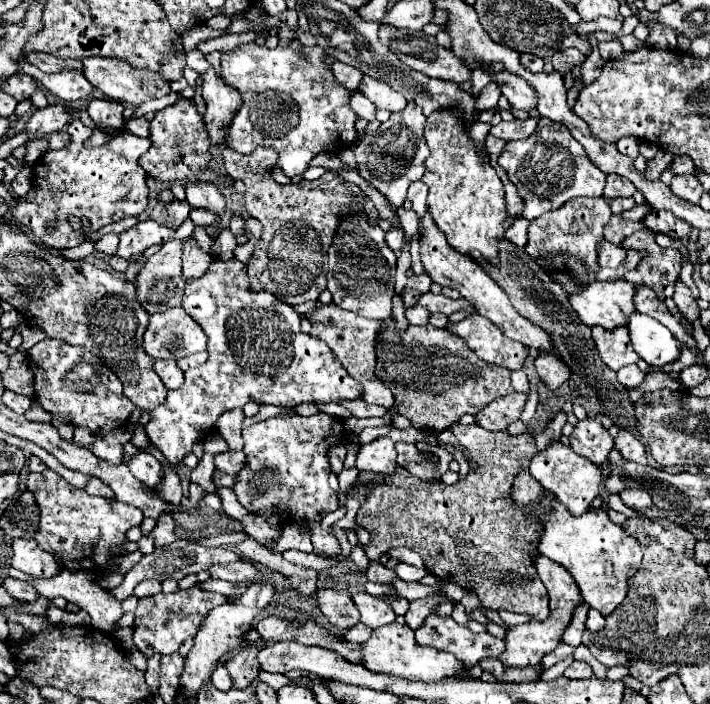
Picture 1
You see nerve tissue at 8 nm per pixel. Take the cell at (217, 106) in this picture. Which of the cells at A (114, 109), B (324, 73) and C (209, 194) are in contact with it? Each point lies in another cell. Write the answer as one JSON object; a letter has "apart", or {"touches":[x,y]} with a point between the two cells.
{"A":"apart","B":{"touches":[238,108]},"C":"apart"}

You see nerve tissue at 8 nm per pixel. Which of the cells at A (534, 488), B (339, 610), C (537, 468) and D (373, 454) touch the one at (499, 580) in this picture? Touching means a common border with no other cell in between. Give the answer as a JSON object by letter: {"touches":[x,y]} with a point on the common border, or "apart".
{"A":{"touches":[512,490]},"B":"apart","C":{"touches":[550,492]},"D":{"touches":[380,473]}}

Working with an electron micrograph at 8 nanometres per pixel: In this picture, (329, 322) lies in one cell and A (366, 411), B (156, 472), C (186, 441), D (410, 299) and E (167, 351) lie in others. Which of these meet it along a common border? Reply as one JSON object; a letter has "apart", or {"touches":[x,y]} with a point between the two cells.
{"A":{"touches":[373,404]},"B":"apart","C":{"touches":[340,362]},"D":"apart","E":"apart"}

